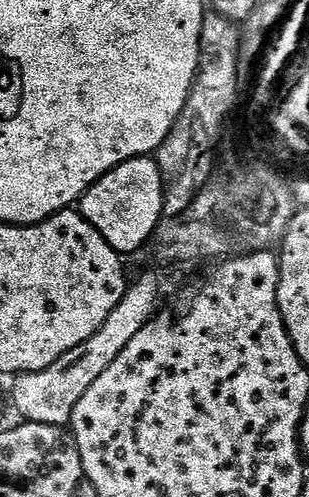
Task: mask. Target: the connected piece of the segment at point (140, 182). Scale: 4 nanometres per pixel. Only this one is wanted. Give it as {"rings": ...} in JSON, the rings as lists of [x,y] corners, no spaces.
{"rings":[[[153,155],[137,156],[134,160],[124,162],[108,174],[104,174],[83,194],[80,201],[82,217],[98,231],[100,235],[120,254],[139,253],[149,243],[153,232],[164,217],[166,183],[162,176],[163,165]]]}

